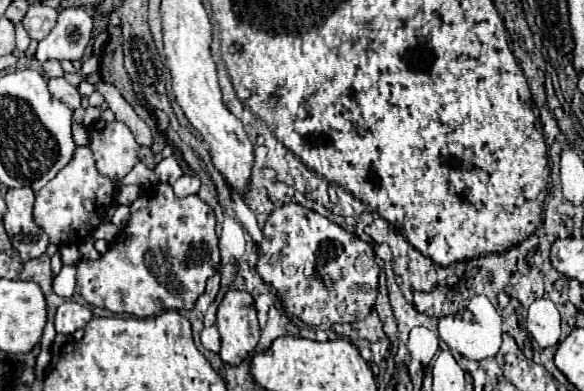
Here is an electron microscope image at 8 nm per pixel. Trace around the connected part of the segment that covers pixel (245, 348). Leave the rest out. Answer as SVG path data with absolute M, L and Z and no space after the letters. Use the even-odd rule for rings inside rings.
M227 290L217 308L221 334L219 356L227 364L241 364L259 342L259 322L253 296L245 290Z

